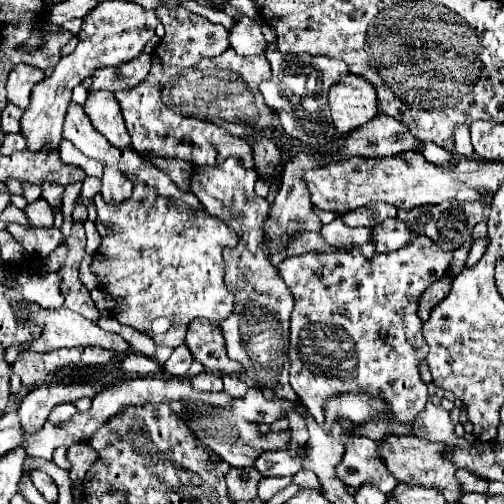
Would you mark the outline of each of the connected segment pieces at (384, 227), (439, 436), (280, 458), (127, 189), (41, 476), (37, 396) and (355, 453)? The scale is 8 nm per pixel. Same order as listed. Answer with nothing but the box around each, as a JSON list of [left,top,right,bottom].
[[370,219,416,253],[410,401,462,445],[254,449,304,477],[102,167,134,203],[30,469,58,503],[18,385,104,433],[336,438,398,493]]

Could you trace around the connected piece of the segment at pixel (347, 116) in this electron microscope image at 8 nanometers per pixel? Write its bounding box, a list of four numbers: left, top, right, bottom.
[330,75,378,135]

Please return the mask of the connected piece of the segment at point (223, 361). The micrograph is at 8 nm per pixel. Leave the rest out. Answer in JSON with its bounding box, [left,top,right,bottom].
[186,319,244,373]

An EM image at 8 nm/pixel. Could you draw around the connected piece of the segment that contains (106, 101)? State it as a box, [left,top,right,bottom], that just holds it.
[84,91,130,147]

